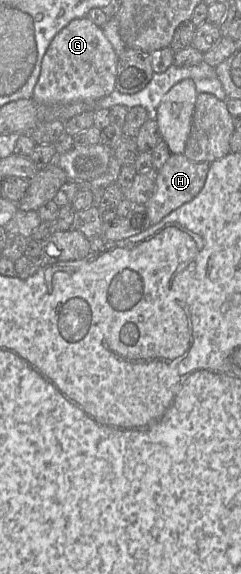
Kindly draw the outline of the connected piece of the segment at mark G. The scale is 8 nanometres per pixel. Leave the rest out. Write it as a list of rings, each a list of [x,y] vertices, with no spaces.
[[[87,16],[71,20],[53,38],[41,63],[32,98],[43,104],[98,100],[116,88],[118,55],[102,28]]]

